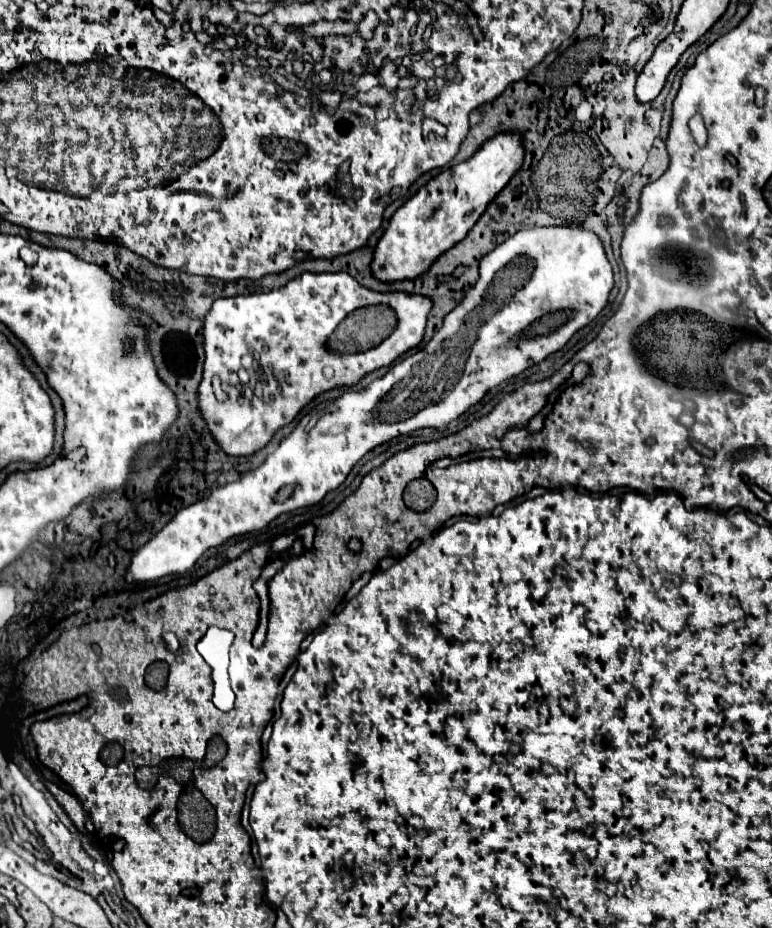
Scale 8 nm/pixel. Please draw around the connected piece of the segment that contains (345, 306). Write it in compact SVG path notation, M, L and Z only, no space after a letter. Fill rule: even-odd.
M304 272L302 276L290 280L286 286L272 290L268 294L250 294L250 296L232 296L218 298L208 314L204 316L204 372L198 386L198 410L206 420L206 426L214 442L222 452L230 456L250 456L262 450L276 430L290 424L298 412L318 394L354 386L366 376L382 366L390 366L398 356L418 346L428 314L432 310L430 298L406 292L380 294L360 286L346 272ZM386 304L394 310L398 322L394 332L382 344L350 356L340 356L328 352L322 344L334 332L334 328L356 308ZM244 354L260 354L260 366L266 374L264 394L252 396L250 400L240 400L240 380L236 372L240 370L240 358ZM330 370L330 376L328 376ZM218 374L228 394L226 402L218 402L212 394L212 376Z

